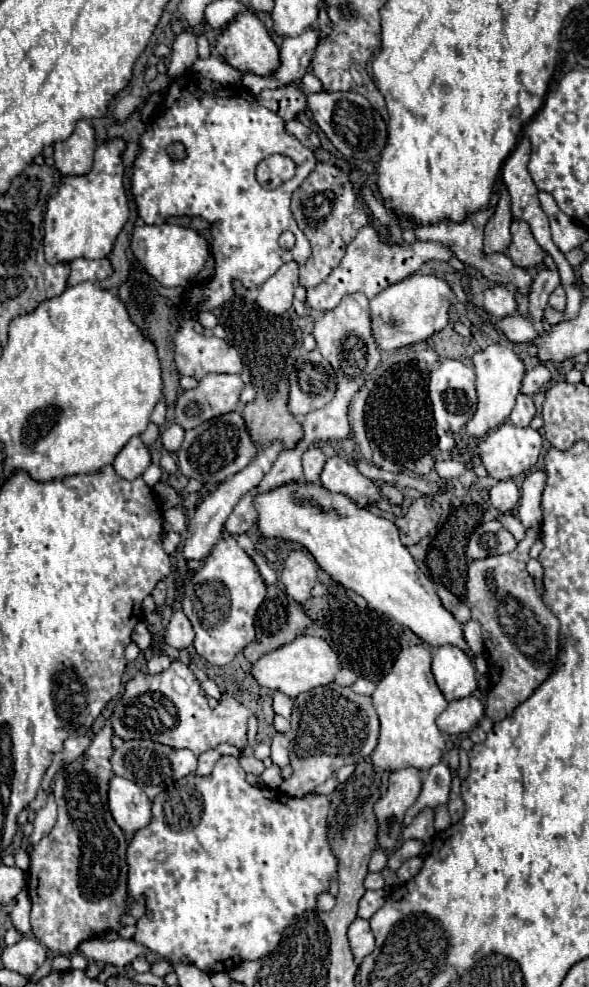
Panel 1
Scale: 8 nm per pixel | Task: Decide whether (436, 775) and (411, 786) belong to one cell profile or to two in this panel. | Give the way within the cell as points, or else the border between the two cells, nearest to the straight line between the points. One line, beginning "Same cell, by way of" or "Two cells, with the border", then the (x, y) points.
Two cells, with the border (404, 827), (403, 820), (406, 811), (417, 801), (417, 798), (421, 793), (423, 785), (422, 777), (424, 776), (423, 772)

